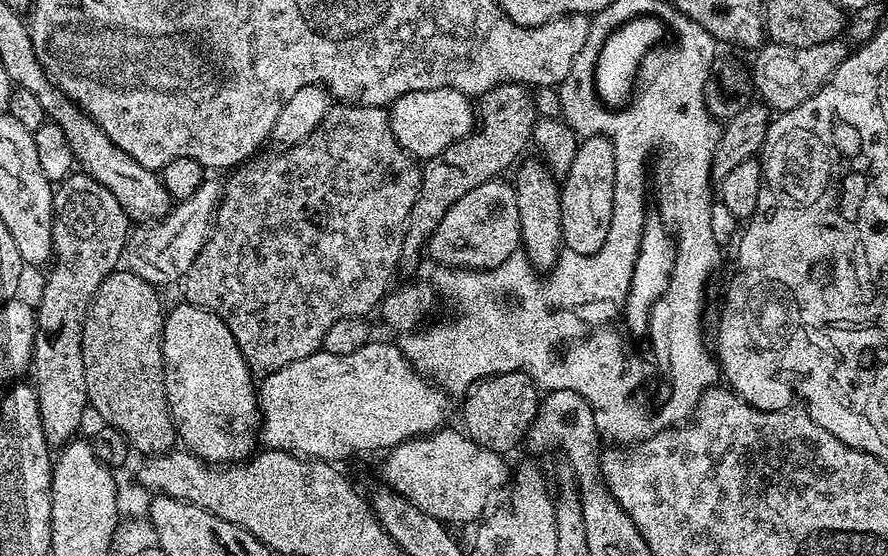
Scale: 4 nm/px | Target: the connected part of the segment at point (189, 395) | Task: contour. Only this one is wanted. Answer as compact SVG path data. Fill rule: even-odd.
M187 302L167 309L164 318L164 381L176 434L187 451L213 466L243 462L253 455L261 418L258 384L246 358L242 358L242 350L238 350L234 334L230 334L230 326L226 326L218 314Z

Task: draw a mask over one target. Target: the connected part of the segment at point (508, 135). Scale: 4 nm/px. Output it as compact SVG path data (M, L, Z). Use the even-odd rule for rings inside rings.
M499 84L479 97L478 126L473 127L472 133L466 138L446 146L442 154L430 158L423 165L418 198L410 210L400 255L405 269L414 267L420 256L422 260L428 240L434 230L438 230L438 222L446 218L446 210L450 210L450 206L454 206L462 194L470 194L474 186L497 179L525 155L524 147L532 144L532 131L537 119L533 93L523 84Z

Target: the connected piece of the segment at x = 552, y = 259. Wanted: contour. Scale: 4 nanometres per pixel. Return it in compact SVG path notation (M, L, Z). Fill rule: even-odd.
M525 159L515 169L515 172L517 172L516 180L514 179L516 197L518 198L522 251L527 256L529 262L532 263L533 268L537 270L550 270L556 265L556 260L562 251L558 180L547 164L539 159L536 159L537 161L527 160Z

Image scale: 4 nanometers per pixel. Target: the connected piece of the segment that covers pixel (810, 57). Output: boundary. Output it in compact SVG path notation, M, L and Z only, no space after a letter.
M843 39L822 42L822 46L805 48L768 42L755 53L756 61L752 64L752 84L760 95L757 97L767 104L769 109L777 113L789 112L802 106L802 102L806 102L823 84L827 84L838 70L838 66L842 66L842 62L849 55L849 45Z

